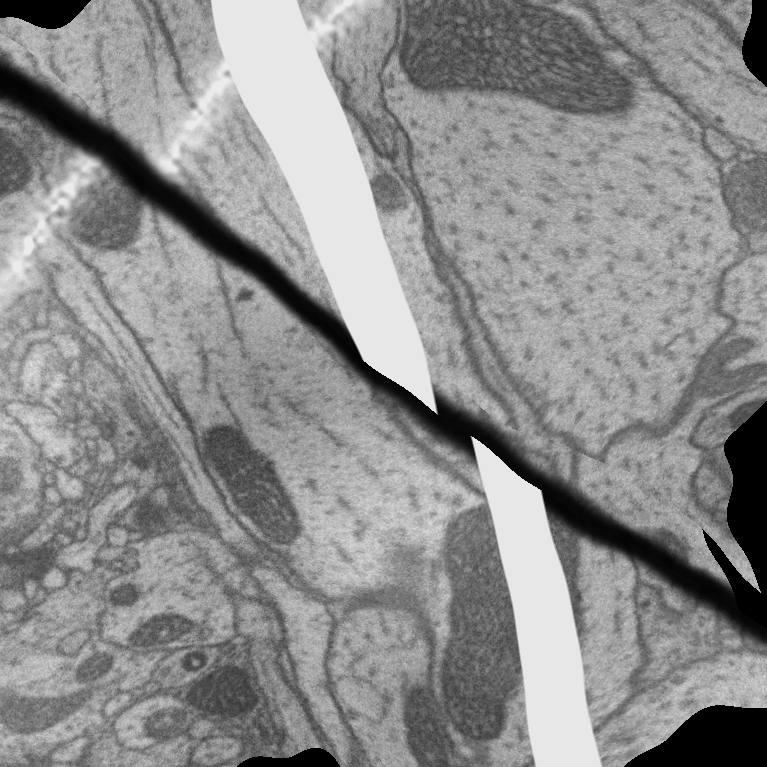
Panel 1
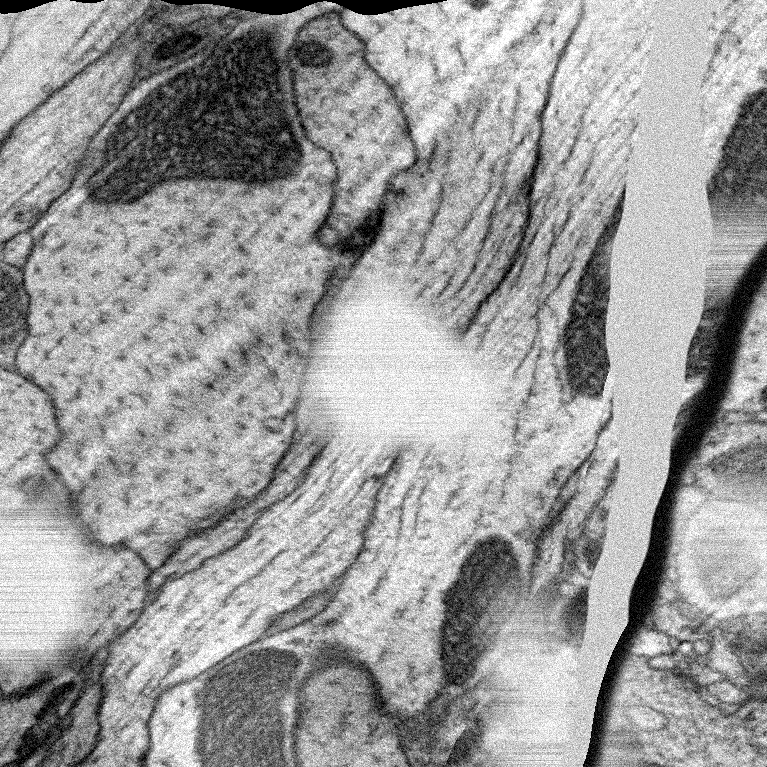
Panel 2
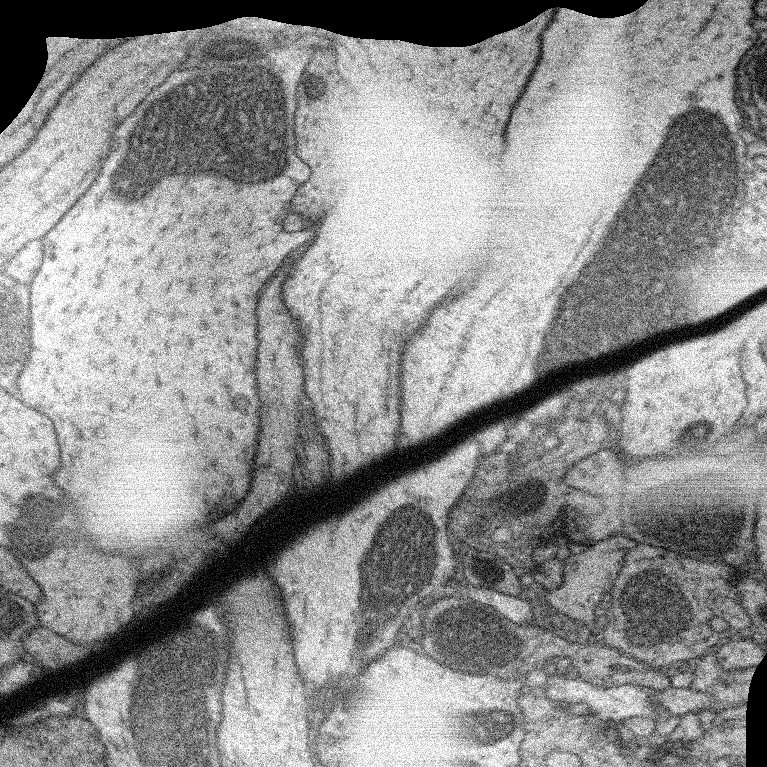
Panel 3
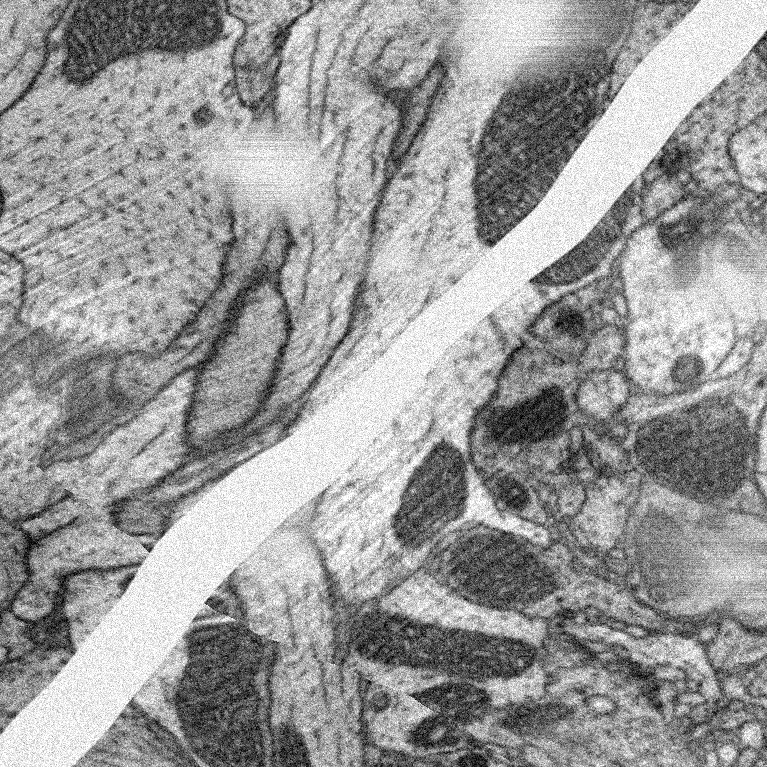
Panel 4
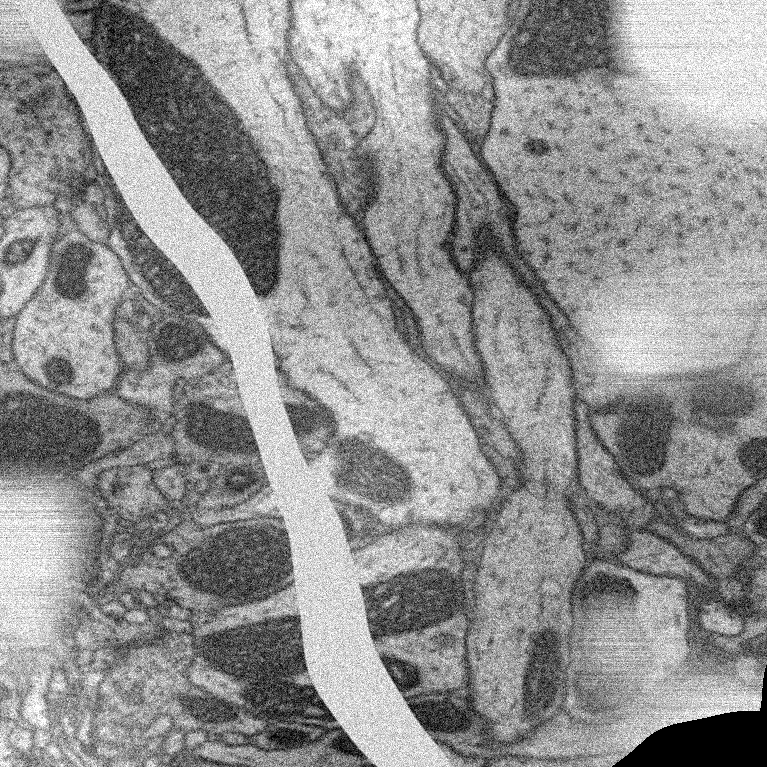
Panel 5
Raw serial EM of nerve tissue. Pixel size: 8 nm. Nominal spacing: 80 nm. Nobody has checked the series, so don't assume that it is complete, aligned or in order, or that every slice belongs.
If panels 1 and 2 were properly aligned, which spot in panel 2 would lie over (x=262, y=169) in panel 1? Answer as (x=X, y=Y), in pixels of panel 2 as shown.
(x=442, y=236)

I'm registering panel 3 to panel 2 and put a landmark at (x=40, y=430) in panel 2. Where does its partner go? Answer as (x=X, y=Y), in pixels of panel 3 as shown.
(x=36, y=449)

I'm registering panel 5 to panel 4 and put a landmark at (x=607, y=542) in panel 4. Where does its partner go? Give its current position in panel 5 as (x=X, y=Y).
(x=128, y=525)

